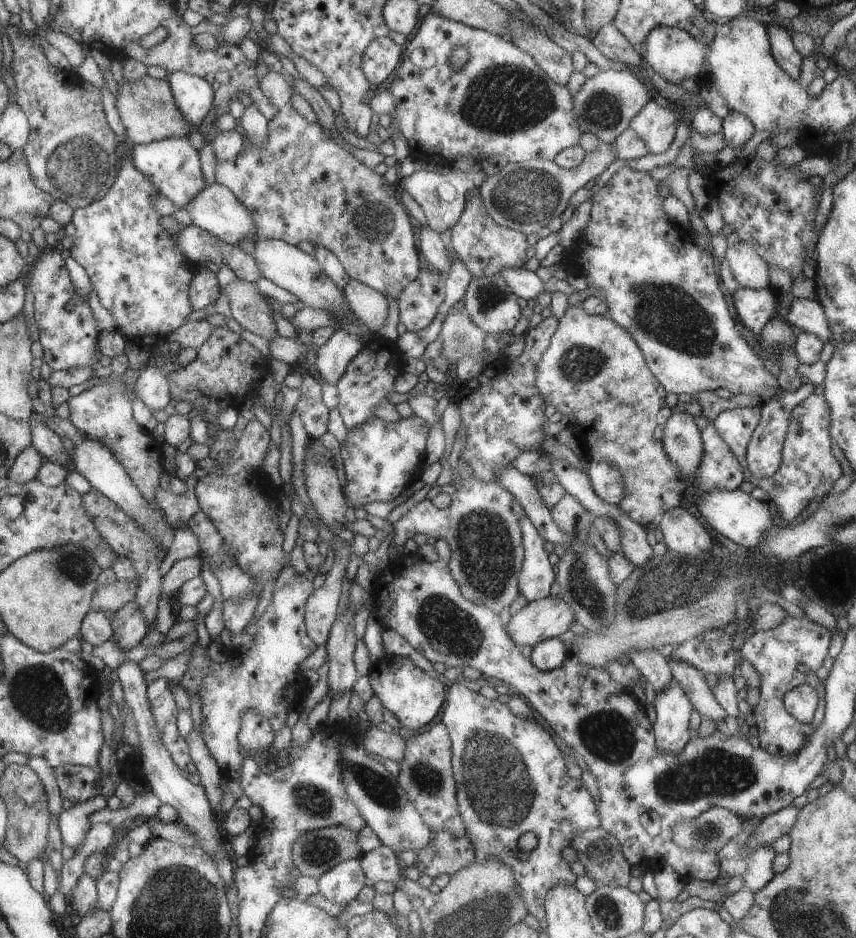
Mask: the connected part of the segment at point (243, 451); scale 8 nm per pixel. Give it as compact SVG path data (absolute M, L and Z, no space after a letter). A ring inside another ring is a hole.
M250 421L244 427L238 444L232 448L233 430L224 430L216 427L211 430L214 436L214 445L209 456L216 466L223 471L223 476L207 474L195 488L195 495L199 508L214 523L224 543L228 543L237 556L237 565L254 578L257 586L250 597L243 601L223 602L223 619L225 628L232 634L242 634L244 628L252 620L254 609L258 602L262 588L266 582L275 579L278 573L290 562L290 554L284 552L284 533L278 530L278 508L272 512L269 503L276 499L281 488L276 488L263 469L267 448L269 447L270 432L260 421ZM226 459L226 465L220 465L219 460Z

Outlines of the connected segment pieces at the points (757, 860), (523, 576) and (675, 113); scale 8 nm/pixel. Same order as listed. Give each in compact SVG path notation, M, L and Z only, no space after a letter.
M742 819L742 832L725 844L716 854L721 866L721 876L732 878L742 876L744 888L755 893L774 878L774 860L777 853L770 845L759 848L751 853L746 853L743 848L749 841L749 836L754 827L759 825L762 819Z
M525 516L519 525L525 548L523 569L519 576L519 589L527 600L532 602L550 595L550 586L556 580L556 566L550 564L549 554L544 549L545 540L532 521Z
M652 100L630 121L629 127L646 142L650 153L661 153L675 139L680 112L687 111L673 102L662 107Z

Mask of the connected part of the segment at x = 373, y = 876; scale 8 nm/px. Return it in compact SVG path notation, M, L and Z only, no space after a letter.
M383 844L380 848L364 852L360 861L364 874L373 883L385 880L393 882L396 886L401 885L404 878L402 870L398 867L398 859L394 850Z

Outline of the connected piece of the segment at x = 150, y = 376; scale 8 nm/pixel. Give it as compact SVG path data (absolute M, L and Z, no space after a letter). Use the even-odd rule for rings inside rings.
M158 367L142 368L135 383L136 400L142 400L152 410L162 410L172 402L167 374Z

